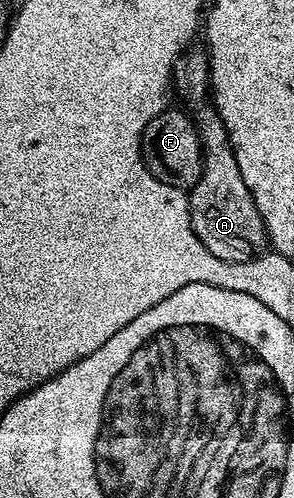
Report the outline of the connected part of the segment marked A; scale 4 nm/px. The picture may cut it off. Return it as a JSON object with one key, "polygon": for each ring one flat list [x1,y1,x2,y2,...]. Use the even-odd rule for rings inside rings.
{"polygon":[[206,107,195,113,195,117,199,122,203,164,201,177,188,190,191,227,211,255,228,261,250,261,266,252,265,221,259,215,259,207,255,207,255,199,251,199,251,191,247,191,247,183,243,183,243,175,239,175,239,163,235,163,221,116,216,109]]}

